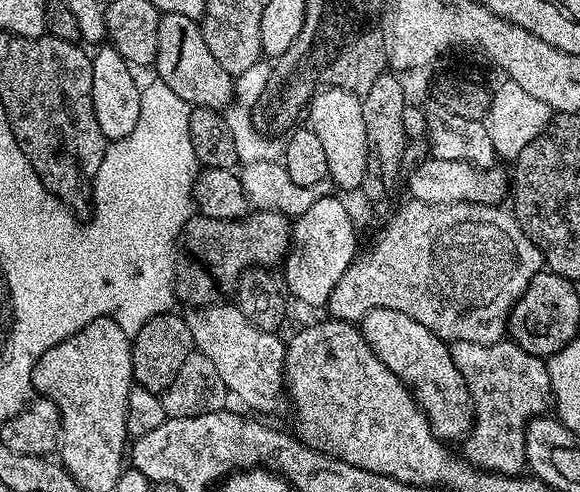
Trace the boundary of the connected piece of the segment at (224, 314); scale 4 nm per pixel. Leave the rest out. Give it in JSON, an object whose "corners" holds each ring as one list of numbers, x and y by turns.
{"corners":[[233,303,193,307,188,312,184,318,187,327,191,327,191,339,196,352,207,355,207,359,215,363,215,371,219,371,226,390,232,396,234,393,246,405,246,410,258,414,279,412,285,400,283,390,287,385,284,374,286,342,280,341,276,332,252,325]]}

